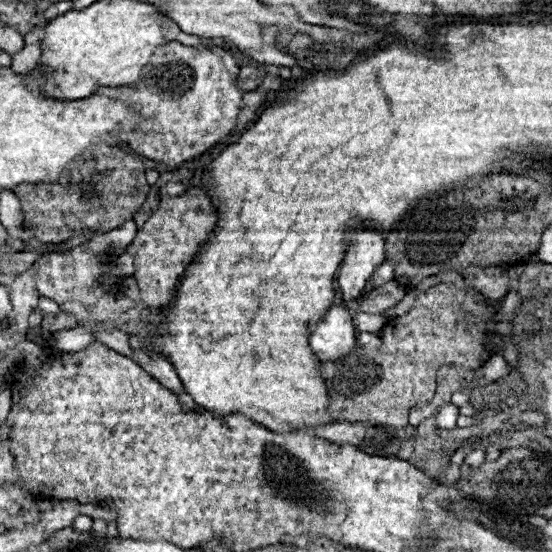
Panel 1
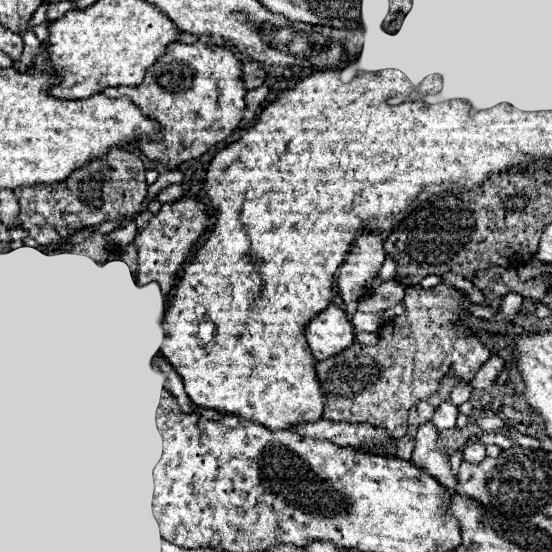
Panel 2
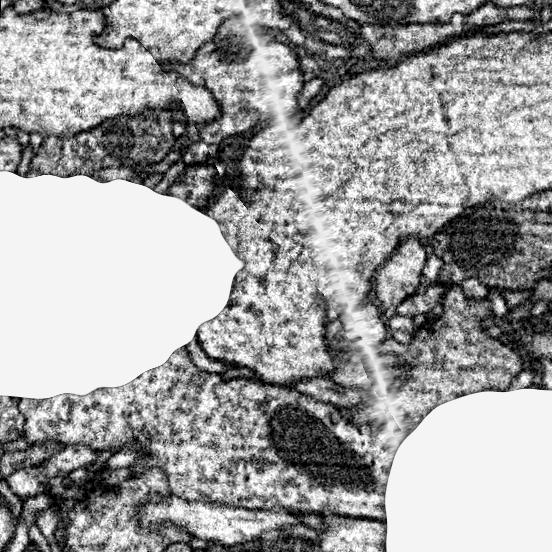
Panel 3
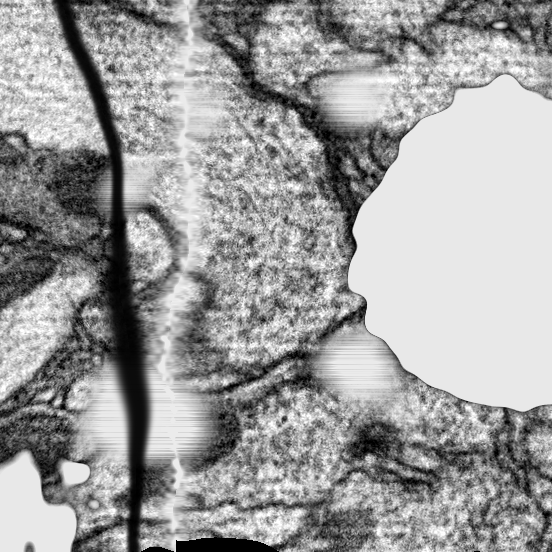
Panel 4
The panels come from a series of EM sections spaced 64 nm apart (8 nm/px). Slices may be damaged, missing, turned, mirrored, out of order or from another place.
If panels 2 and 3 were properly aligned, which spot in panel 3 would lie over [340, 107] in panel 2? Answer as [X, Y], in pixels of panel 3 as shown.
[391, 108]

